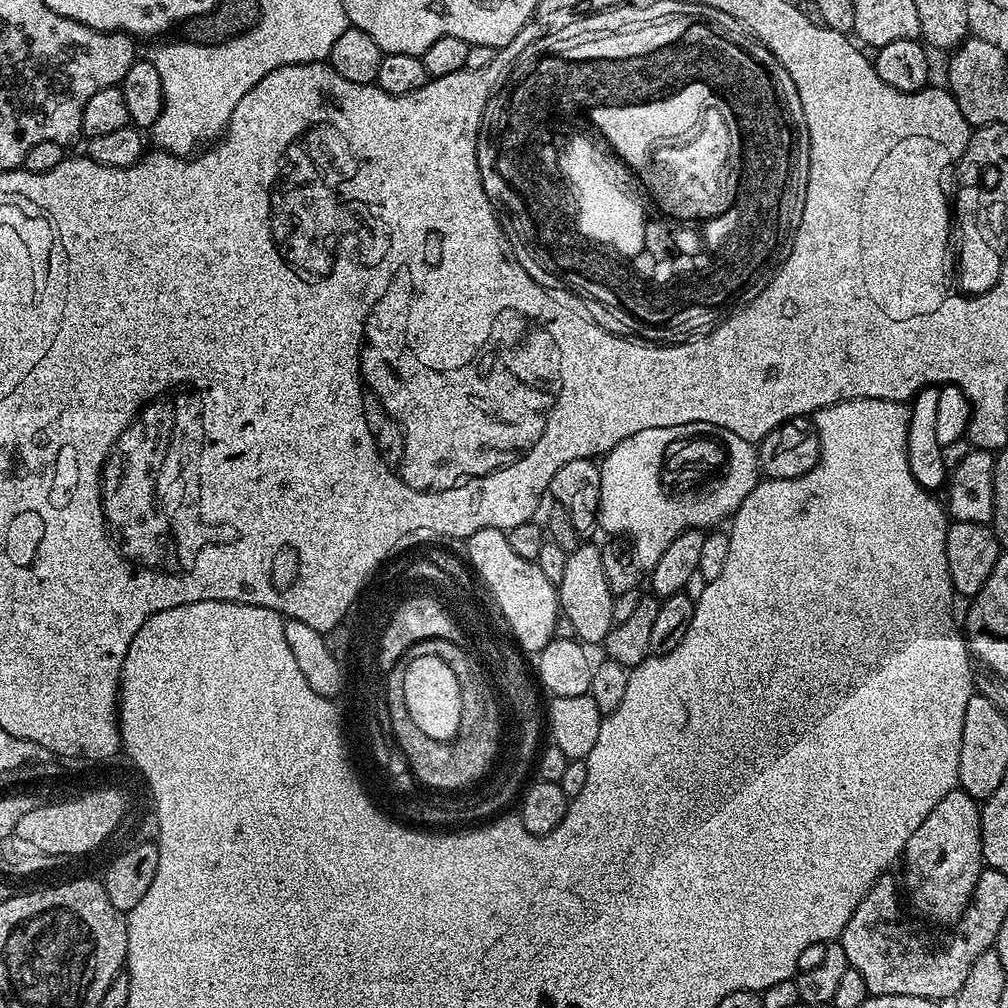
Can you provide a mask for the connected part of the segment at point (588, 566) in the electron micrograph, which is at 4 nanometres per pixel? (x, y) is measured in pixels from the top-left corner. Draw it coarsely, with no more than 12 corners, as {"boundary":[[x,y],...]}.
{"boundary":[[582,542],[558,585],[576,639],[603,645],[613,595],[599,547]]}

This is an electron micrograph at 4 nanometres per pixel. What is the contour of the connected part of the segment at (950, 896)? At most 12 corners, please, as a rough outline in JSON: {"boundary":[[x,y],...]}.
{"boundary":[[953,790],[904,847],[902,888],[955,925],[986,865],[981,805]]}

